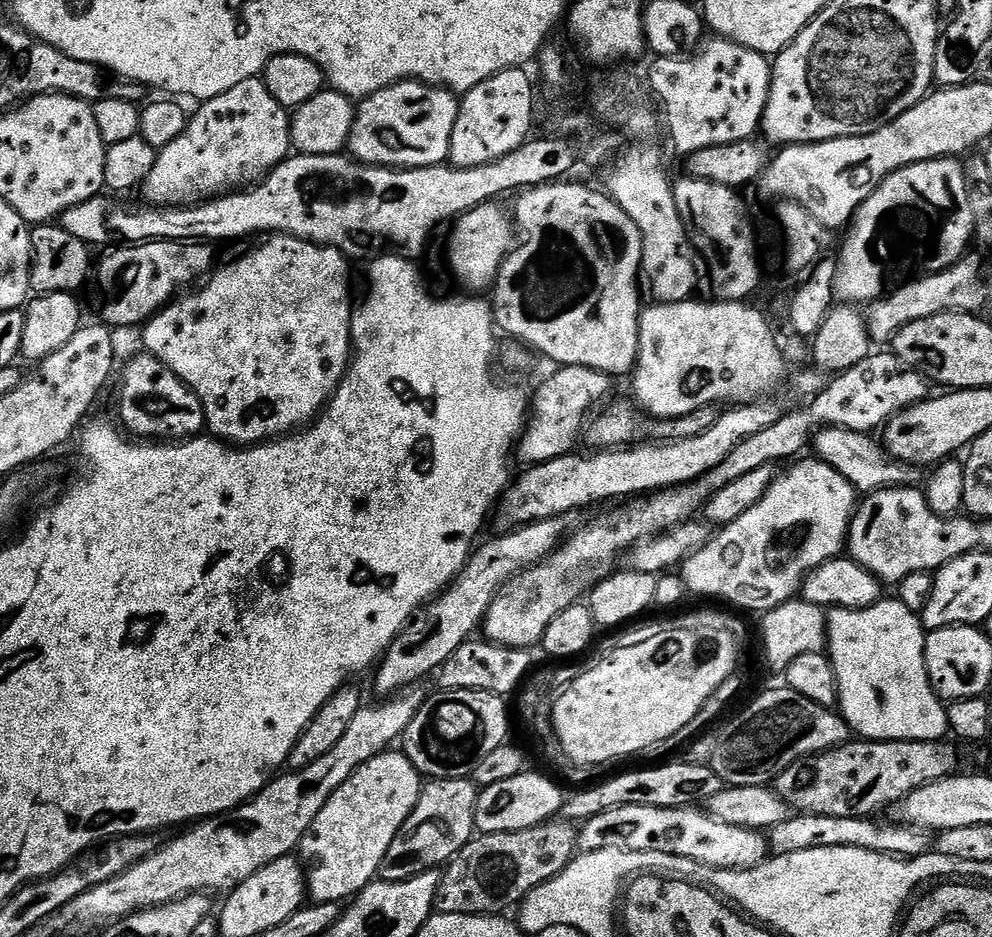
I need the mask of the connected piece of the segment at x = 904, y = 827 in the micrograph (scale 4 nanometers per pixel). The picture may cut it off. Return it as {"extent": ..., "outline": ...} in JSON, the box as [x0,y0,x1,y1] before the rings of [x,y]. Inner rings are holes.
{"extent":[766,814,930,858],"outline":[[[793,814],[782,826],[774,826],[767,833],[766,839],[771,851],[775,855],[794,854],[798,850],[818,850],[819,848],[833,848],[834,846],[850,846],[851,848],[861,848],[871,852],[880,852],[884,856],[895,856],[909,858],[925,855],[930,848],[930,836],[922,828],[911,828],[908,824],[897,824],[887,822],[879,824],[876,818],[834,818],[833,816],[823,816],[822,814]]]}

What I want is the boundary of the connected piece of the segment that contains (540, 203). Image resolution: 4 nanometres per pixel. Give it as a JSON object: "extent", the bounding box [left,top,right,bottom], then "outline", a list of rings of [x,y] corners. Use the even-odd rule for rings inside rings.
{"extent":[490,183,644,378],"outline":[[[568,183],[539,184],[515,197],[518,243],[504,259],[490,296],[496,326],[533,353],[541,352],[553,360],[553,365],[586,366],[613,378],[627,377],[635,369],[640,353],[644,236],[607,191],[595,192],[584,184]]]}

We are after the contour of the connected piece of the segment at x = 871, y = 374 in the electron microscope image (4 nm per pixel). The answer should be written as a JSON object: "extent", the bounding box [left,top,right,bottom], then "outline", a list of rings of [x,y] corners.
{"extent":[482,351,930,649],"outline":[[[873,351],[865,360],[858,362],[858,366],[850,366],[850,370],[833,375],[823,390],[805,403],[808,404],[805,408],[800,408],[797,412],[789,411],[778,422],[774,422],[774,426],[746,438],[746,442],[738,445],[719,466],[707,472],[703,479],[682,484],[678,488],[663,489],[639,502],[625,503],[620,506],[625,508],[610,513],[608,520],[585,523],[545,560],[511,576],[488,607],[482,625],[483,635],[492,643],[507,648],[535,649],[544,639],[546,626],[550,626],[550,622],[554,622],[562,610],[587,597],[600,581],[612,575],[617,567],[616,559],[624,551],[625,555],[641,540],[663,534],[668,529],[693,519],[708,497],[713,496],[722,486],[734,482],[734,478],[742,478],[742,474],[750,474],[750,470],[758,470],[758,466],[772,464],[776,460],[788,462],[799,457],[803,453],[800,451],[807,444],[809,447],[810,441],[820,429],[845,428],[855,432],[875,433],[875,428],[883,429],[903,408],[929,399],[928,388],[930,389],[929,381],[921,373],[905,368],[891,351]]]}

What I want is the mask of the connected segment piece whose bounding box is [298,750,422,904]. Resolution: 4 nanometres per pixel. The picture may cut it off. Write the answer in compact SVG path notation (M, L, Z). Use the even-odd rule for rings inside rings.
M389 750L381 756L370 758L370 762L363 764L346 782L342 782L342 786L338 786L338 790L334 790L330 802L318 810L318 818L314 818L310 830L306 830L298 849L308 882L308 896L315 903L347 901L377 879L382 858L386 858L386 850L390 850L390 842L394 842L402 822L406 822L414 806L418 806L421 787L421 774L410 758L403 751Z

